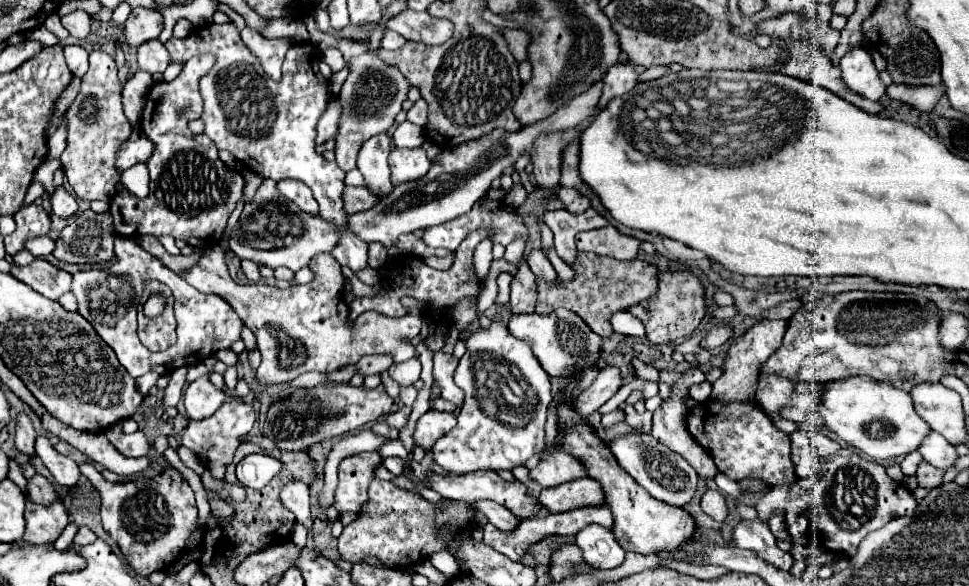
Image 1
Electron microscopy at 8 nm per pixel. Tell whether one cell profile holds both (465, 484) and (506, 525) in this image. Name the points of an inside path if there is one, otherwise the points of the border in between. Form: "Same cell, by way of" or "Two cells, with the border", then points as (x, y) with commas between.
Two cells, with the border (473, 504), (482, 499), (496, 501), (496, 503), (507, 507), (520, 519)

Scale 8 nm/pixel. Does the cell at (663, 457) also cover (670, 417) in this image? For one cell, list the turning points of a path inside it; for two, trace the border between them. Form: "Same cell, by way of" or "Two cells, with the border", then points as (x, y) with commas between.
Two cells, with the border (651, 434), (660, 443), (682, 455), (694, 467), (699, 476)

